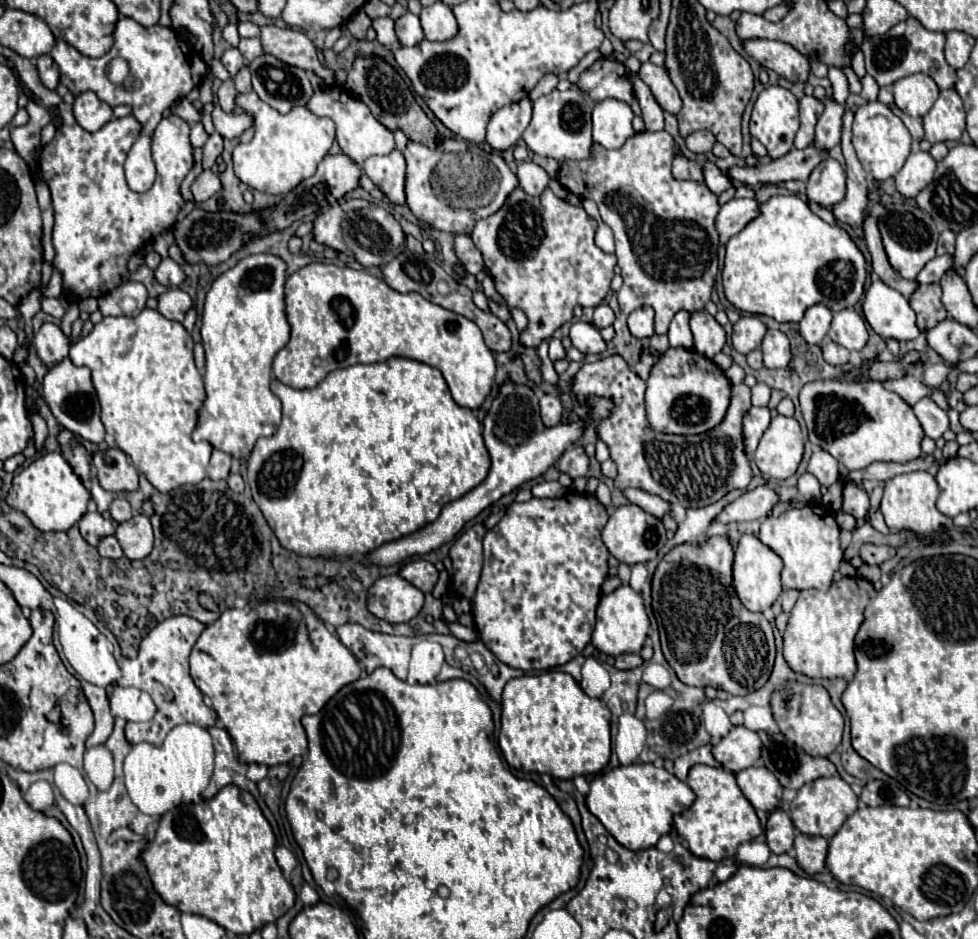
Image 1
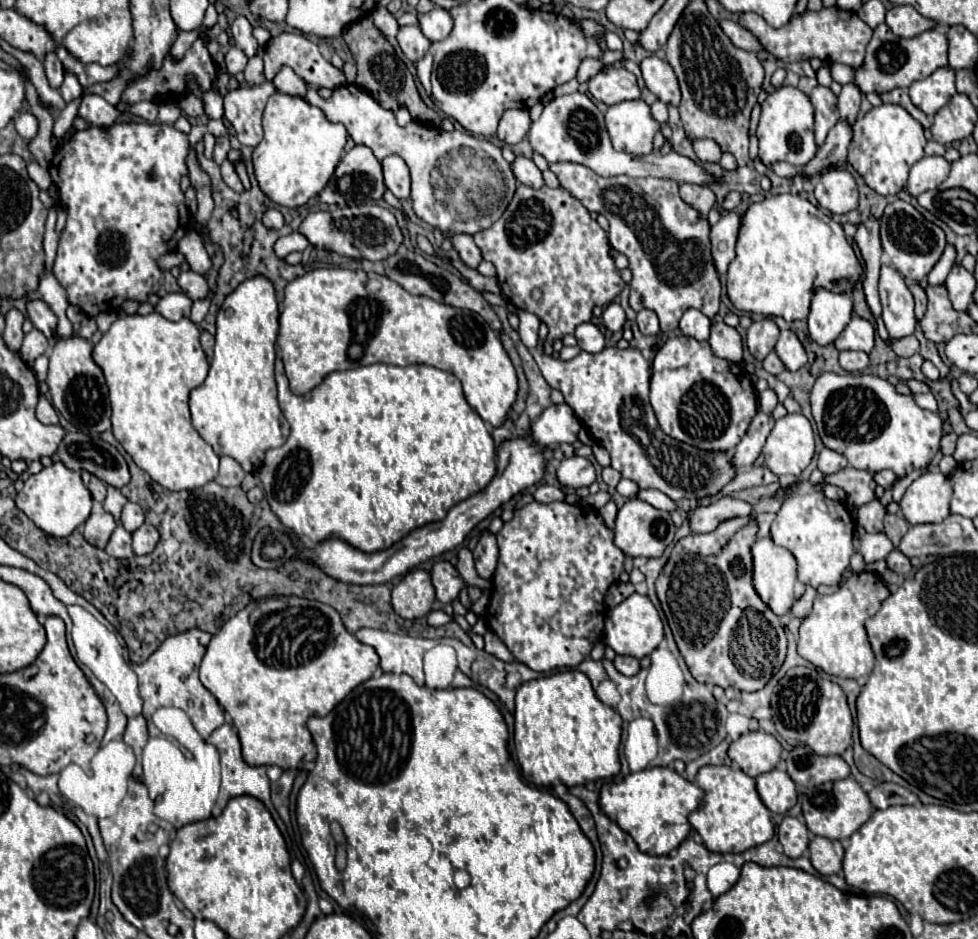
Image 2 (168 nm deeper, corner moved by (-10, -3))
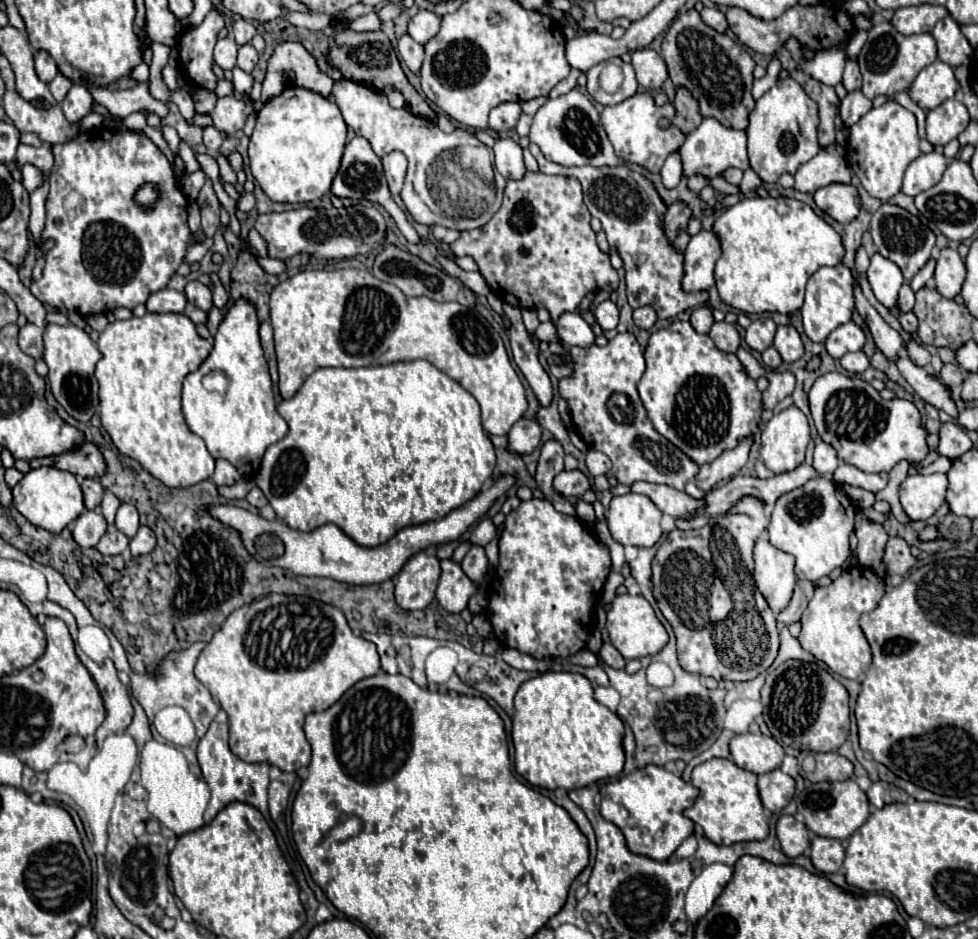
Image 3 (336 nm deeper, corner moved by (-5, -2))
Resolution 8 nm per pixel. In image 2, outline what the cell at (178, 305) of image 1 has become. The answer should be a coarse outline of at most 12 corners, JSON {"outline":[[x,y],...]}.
{"outline":[[167,293],[157,303],[169,321],[189,317],[191,299],[185,293]]}

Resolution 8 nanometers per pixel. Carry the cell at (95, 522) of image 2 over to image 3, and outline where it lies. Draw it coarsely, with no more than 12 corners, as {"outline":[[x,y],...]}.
{"outline":[[84,510],[72,524],[72,538],[92,548],[106,532],[100,510]]}

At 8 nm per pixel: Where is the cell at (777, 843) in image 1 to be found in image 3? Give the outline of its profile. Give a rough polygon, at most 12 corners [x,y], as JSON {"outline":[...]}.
{"outline":[[780,816],[776,834],[782,852],[802,856],[808,828],[796,816]]}

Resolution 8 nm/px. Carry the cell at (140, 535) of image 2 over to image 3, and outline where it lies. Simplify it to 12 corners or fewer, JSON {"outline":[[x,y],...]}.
{"outline":[[140,526],[130,540],[132,556],[150,554],[156,548],[156,536]]}

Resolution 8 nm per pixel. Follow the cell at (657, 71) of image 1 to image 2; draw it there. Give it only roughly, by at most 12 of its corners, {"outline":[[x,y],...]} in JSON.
{"outline":[[659,57],[641,63],[647,89],[667,105],[681,103],[671,65]]}

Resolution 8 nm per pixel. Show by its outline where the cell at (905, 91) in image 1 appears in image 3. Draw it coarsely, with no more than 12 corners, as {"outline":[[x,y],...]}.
{"outline":[[936,60],[916,76],[910,98],[932,110],[954,98],[958,82]]}

